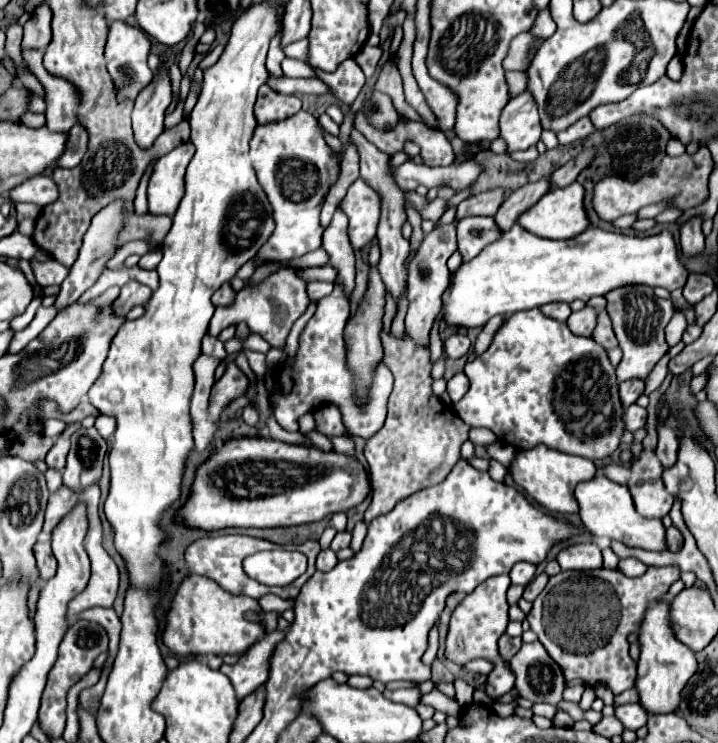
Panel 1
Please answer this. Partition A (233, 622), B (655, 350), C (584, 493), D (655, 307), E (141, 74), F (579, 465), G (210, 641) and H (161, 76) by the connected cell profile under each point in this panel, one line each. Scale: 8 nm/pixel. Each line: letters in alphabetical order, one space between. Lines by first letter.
A G
B D
C
E
F
H

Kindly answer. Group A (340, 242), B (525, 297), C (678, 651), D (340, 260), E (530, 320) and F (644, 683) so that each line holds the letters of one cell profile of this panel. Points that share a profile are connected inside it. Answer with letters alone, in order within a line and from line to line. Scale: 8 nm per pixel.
A D
B
C F
E

